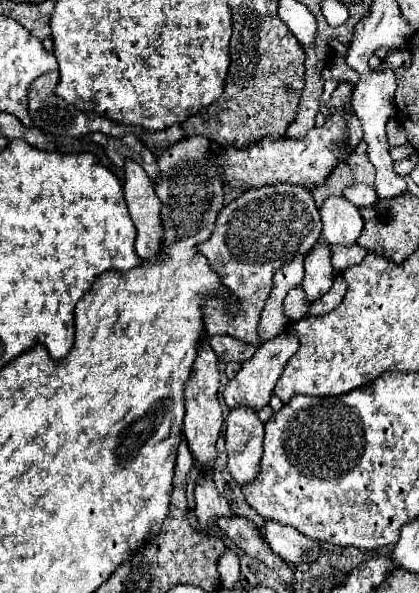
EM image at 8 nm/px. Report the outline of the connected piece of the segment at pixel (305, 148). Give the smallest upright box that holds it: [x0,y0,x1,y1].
[214,83,352,187]

